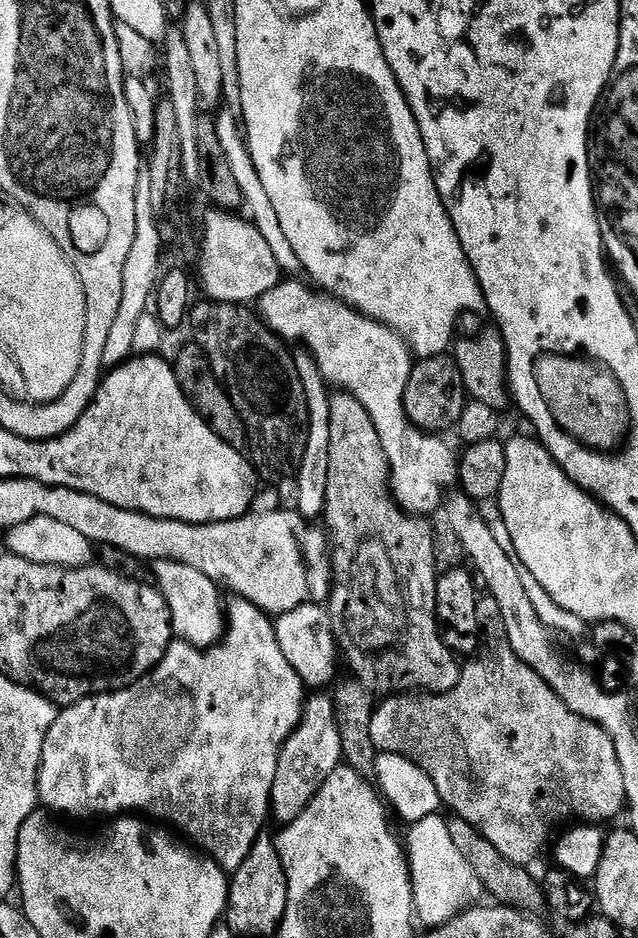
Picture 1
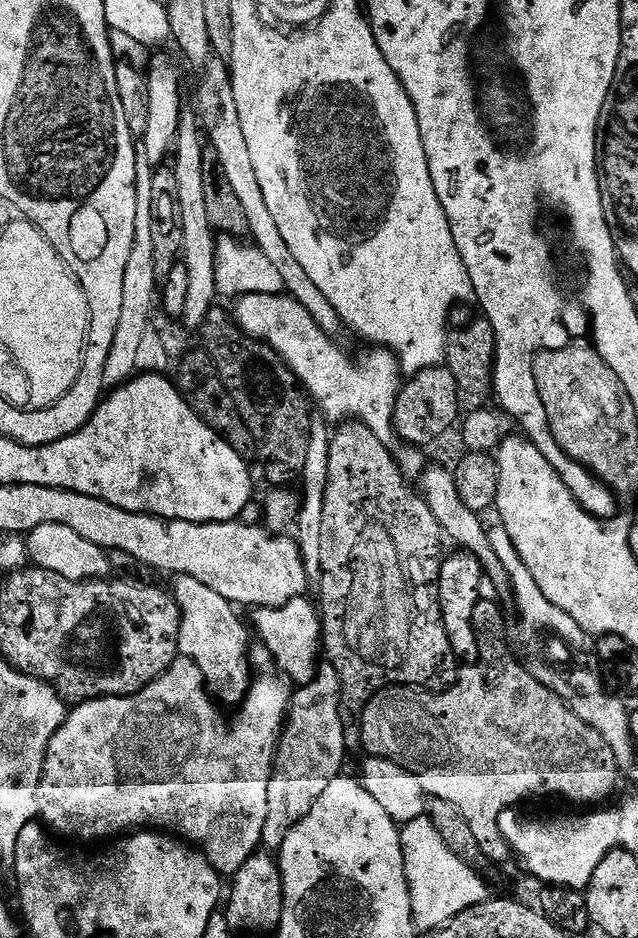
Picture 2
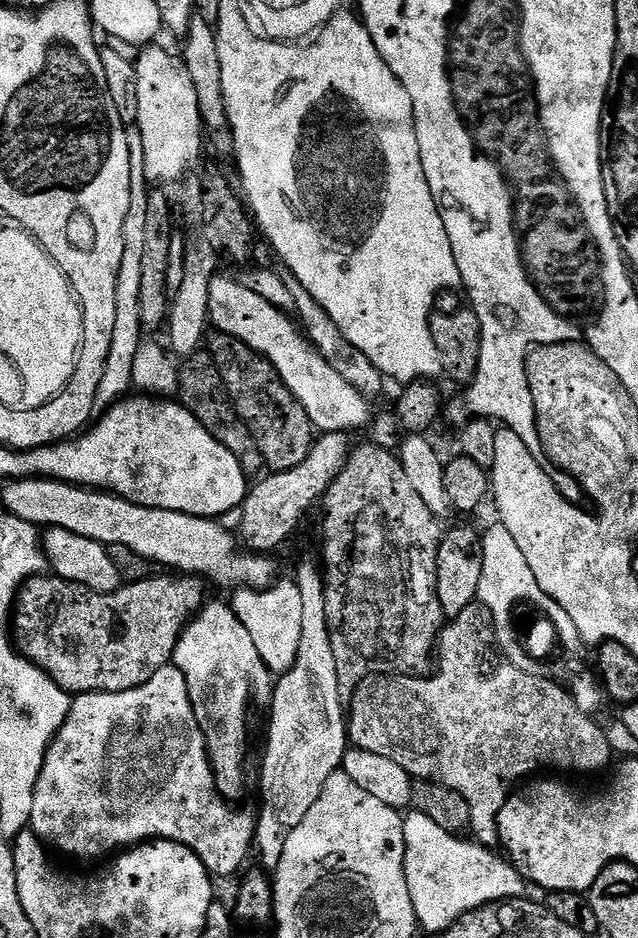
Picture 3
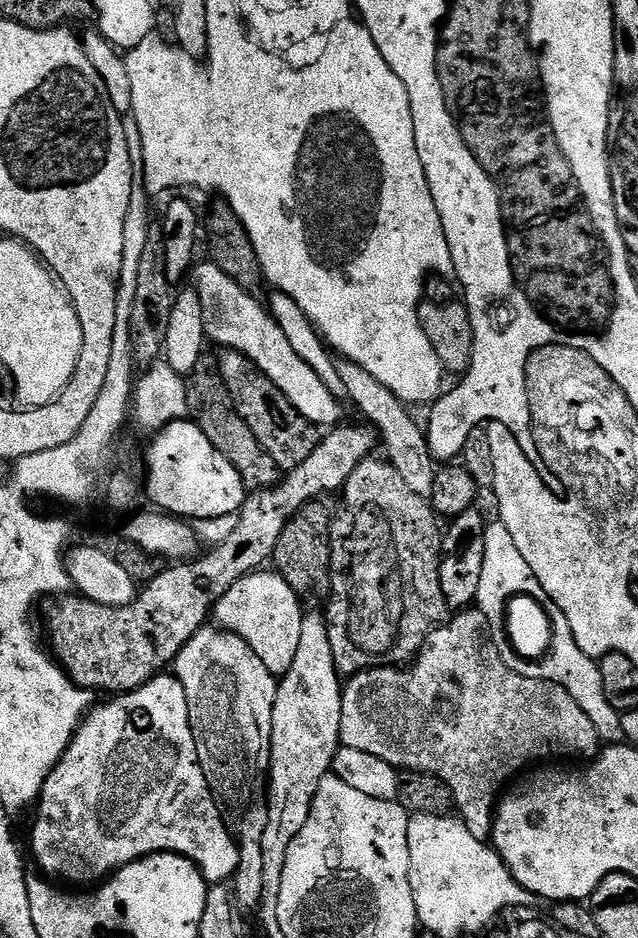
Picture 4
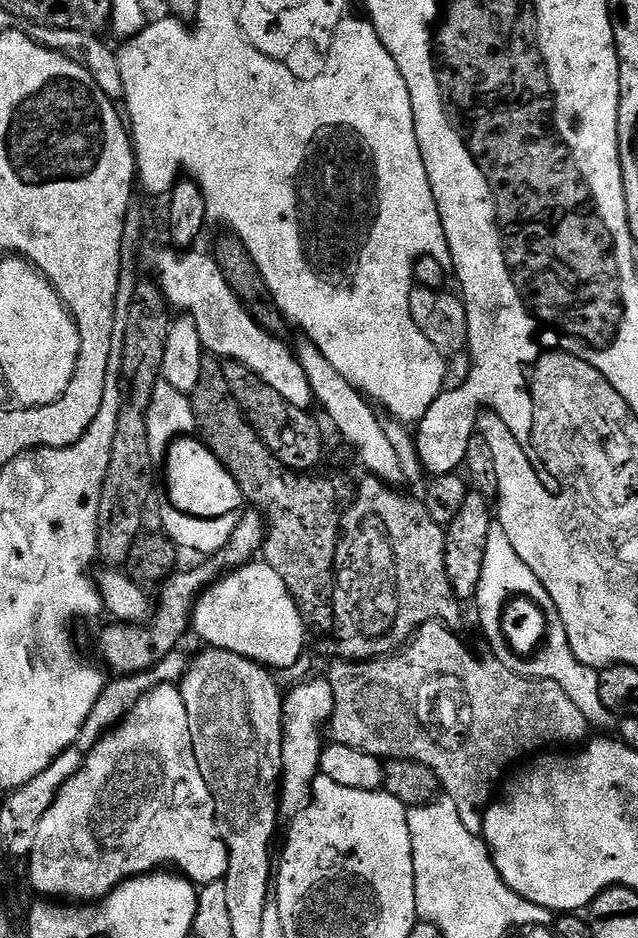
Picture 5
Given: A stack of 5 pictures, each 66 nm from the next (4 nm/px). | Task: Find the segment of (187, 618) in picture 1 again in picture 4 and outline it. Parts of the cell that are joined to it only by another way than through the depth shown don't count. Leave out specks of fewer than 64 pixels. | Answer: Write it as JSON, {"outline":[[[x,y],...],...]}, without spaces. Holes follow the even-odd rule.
{"outline":[[[205,626],[192,635],[190,642],[180,648],[174,661],[174,675],[186,690],[186,702],[190,710],[190,726],[198,750],[198,762],[202,766],[208,789],[218,801],[224,823],[240,845],[240,861],[234,875],[234,900],[244,908],[255,909],[260,903],[262,890],[262,834],[266,827],[268,804],[268,777],[271,766],[271,723],[277,677],[266,670],[266,662],[250,650],[241,636],[216,626]]]}

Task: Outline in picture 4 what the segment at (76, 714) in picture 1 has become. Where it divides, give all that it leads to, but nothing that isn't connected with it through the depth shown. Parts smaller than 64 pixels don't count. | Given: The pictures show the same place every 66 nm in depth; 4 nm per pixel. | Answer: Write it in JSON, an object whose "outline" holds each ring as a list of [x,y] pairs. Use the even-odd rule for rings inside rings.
{"outline":[[[157,674],[141,688],[125,692],[109,700],[112,700],[109,704],[104,704],[101,708],[93,707],[85,715],[80,727],[76,729],[76,735],[69,742],[68,749],[64,751],[63,758],[53,766],[51,774],[44,780],[44,789],[40,791],[38,807],[35,809],[35,811],[37,810],[36,821],[32,824],[32,852],[36,855],[37,866],[45,872],[41,873],[48,878],[61,876],[62,879],[69,880],[72,884],[93,883],[92,885],[95,885],[127,864],[141,860],[143,856],[152,856],[155,852],[176,852],[179,856],[184,856],[187,860],[192,861],[209,885],[231,881],[240,861],[240,845],[236,843],[235,836],[229,832],[228,825],[224,823],[218,801],[204,780],[202,766],[198,762],[194,734],[190,726],[190,710],[186,702],[186,690],[182,690],[182,682],[172,674]]]}

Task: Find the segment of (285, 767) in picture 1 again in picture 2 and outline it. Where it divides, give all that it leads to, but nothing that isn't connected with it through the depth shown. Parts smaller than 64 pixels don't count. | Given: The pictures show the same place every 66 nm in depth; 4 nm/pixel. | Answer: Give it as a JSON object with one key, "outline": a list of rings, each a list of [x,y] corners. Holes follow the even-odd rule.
{"outline":[[[327,662],[317,667],[317,674],[310,683],[301,685],[293,693],[267,790],[267,814],[261,840],[265,849],[278,852],[286,834],[313,809],[314,802],[330,782],[341,775],[348,754],[342,703],[341,680],[332,664]]]}

